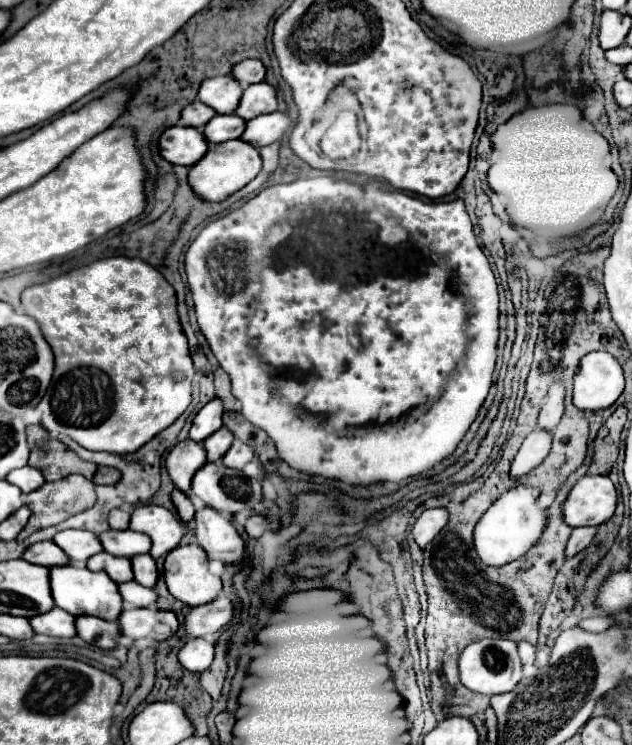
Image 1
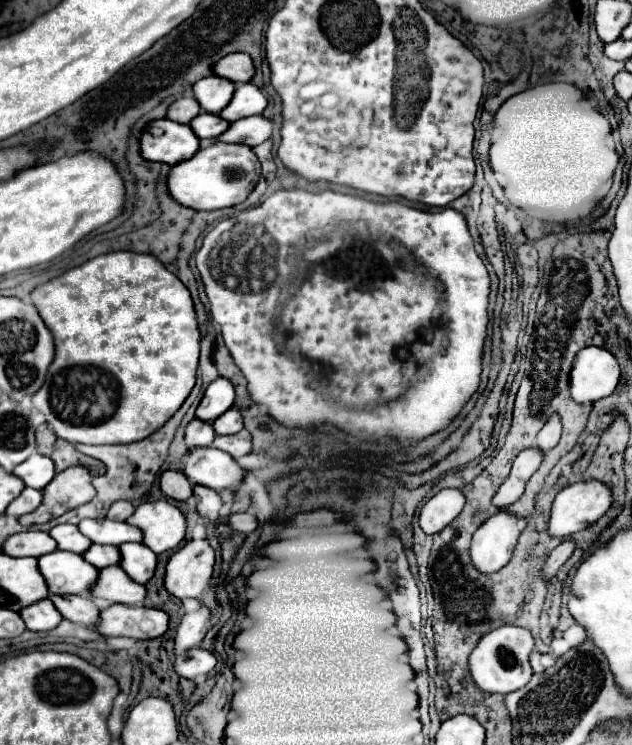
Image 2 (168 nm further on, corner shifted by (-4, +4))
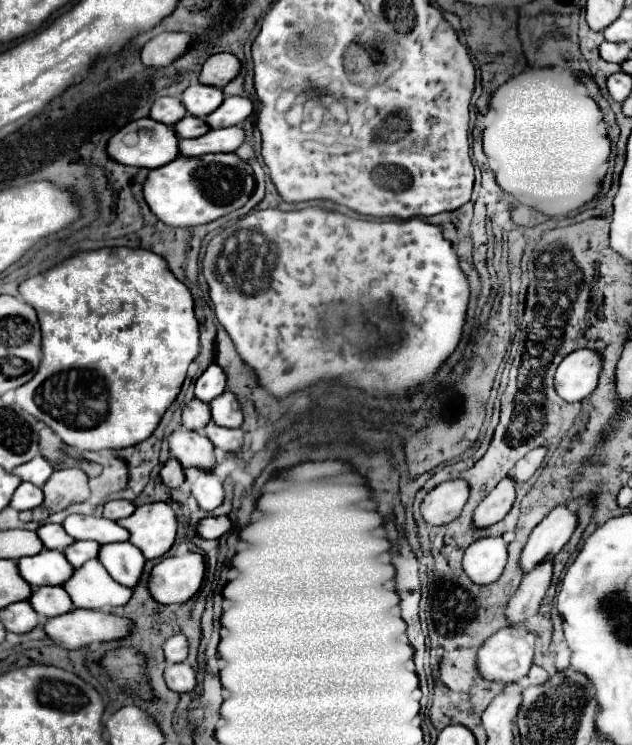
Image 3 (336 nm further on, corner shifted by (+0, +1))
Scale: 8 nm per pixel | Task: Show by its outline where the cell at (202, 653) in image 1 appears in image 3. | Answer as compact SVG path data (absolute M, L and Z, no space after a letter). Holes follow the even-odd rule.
M175 663L175 665L167 665L165 669L165 681L167 687L177 691L177 693L189 693L195 689L195 679L197 679L197 671L195 667L191 667L189 663Z

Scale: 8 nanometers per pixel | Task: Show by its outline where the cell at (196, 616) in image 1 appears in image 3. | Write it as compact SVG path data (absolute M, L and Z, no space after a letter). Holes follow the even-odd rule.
M183 633L173 635L171 639L165 641L163 651L165 651L165 659L167 663L181 663L187 659L187 649L189 649L189 641Z

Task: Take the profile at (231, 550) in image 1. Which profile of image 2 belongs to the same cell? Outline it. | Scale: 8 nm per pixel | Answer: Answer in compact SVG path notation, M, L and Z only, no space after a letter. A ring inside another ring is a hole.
M195 484L193 486L193 496L195 496L195 502L197 502L197 512L203 514L203 516L209 516L215 522L219 510L223 506L219 492L217 490L211 490L207 486Z

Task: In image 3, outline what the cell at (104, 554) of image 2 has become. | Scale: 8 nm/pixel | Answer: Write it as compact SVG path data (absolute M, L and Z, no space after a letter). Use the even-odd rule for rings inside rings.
M75 541L65 549L65 557L73 567L85 565L89 559L97 559L99 555L99 543L95 541Z

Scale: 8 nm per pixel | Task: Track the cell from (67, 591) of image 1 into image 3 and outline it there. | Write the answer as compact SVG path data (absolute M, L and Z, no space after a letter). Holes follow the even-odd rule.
M43 549L33 557L19 559L19 573L31 587L43 585L63 585L73 577L73 567L69 565L63 551Z

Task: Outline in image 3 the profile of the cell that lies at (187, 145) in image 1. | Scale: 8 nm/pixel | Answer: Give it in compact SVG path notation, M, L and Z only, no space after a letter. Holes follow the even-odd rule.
M139 119L139 121L131 121L127 123L123 129L119 129L109 145L107 145L107 151L109 155L117 161L117 163L123 163L123 165L131 165L131 167L147 167L147 169L157 169L161 165L167 165L169 161L177 159L179 157L179 137L177 133L173 131L173 127L167 127L159 121L153 121L153 119ZM143 127L149 127L155 131L153 137L147 137L141 129Z

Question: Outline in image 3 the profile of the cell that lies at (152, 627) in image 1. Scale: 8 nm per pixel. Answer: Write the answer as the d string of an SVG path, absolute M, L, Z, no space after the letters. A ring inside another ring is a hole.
M73 609L45 623L47 635L65 649L81 649L95 641L119 641L131 635L131 629L133 621L127 617L87 609Z

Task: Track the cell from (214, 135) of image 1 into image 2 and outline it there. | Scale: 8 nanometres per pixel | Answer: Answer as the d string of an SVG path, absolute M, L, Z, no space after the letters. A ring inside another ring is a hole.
M201 112L197 114L191 124L193 132L197 134L197 138L215 138L219 134L223 134L229 128L229 122L219 118L217 114L209 114L209 112Z

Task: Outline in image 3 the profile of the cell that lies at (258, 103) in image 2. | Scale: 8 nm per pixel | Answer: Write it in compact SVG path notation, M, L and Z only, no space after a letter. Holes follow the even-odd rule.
M227 97L221 107L205 117L205 123L211 129L223 129L243 123L253 113L253 103L247 97Z

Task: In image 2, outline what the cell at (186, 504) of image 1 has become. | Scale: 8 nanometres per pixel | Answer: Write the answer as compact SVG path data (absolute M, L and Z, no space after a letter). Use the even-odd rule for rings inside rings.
M165 470L161 474L159 484L161 484L161 490L169 498L175 498L175 500L187 500L193 494L193 486L187 480L187 476L183 472L177 472L177 470Z

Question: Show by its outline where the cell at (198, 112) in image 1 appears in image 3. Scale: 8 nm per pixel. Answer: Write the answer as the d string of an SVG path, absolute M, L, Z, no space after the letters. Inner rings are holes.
M159 97L151 107L151 119L173 127L187 115L185 105L177 97Z

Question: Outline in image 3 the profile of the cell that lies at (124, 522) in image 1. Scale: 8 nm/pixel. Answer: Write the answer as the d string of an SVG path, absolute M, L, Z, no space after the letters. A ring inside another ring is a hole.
M109 501L103 509L103 517L119 521L123 517L129 517L135 511L135 505L131 501Z

